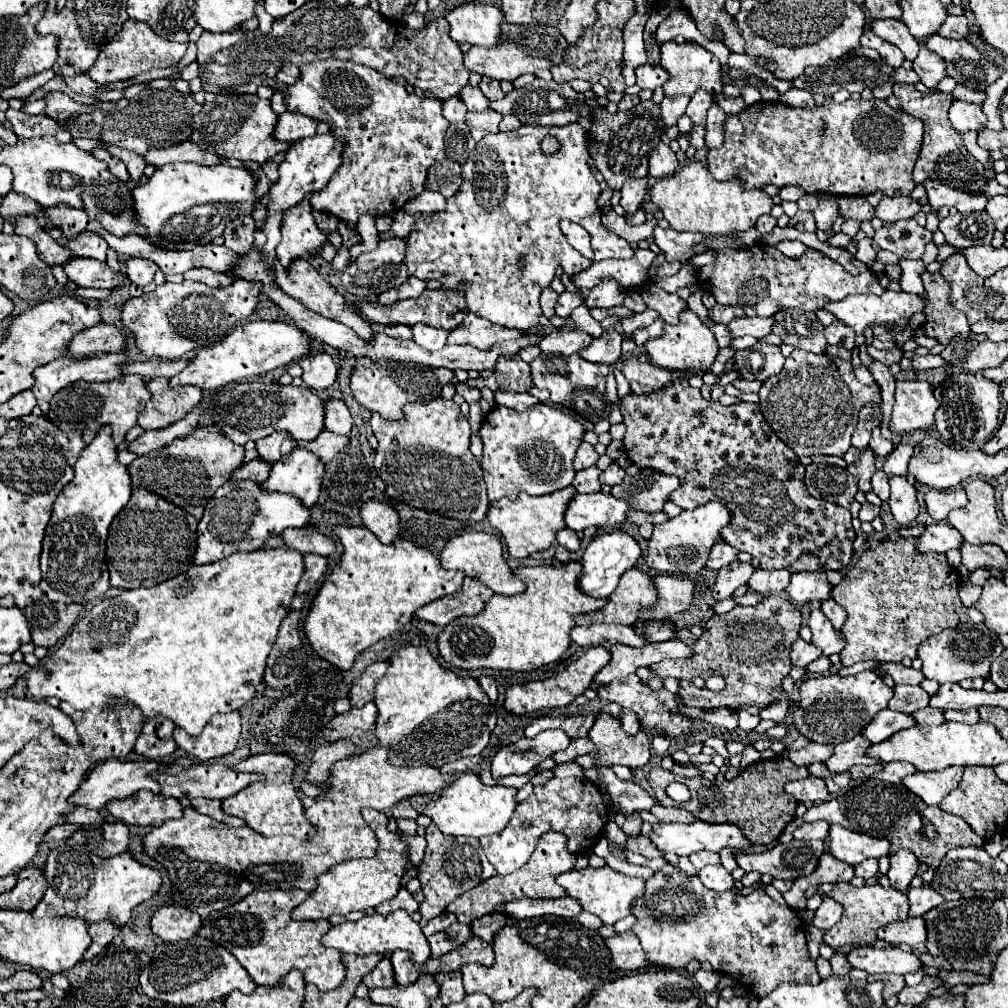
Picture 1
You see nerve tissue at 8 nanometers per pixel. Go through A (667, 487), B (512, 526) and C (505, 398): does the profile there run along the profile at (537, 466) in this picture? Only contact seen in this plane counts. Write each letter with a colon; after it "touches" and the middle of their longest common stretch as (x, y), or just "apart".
A: apart
B: touches (529, 495)
C: touches (515, 409)

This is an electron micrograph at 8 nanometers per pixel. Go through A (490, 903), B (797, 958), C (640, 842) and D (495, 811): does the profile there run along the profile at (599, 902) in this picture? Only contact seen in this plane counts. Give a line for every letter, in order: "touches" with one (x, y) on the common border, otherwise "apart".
A: touches (561, 885)
B: touches (637, 896)
C: apart
D: apart

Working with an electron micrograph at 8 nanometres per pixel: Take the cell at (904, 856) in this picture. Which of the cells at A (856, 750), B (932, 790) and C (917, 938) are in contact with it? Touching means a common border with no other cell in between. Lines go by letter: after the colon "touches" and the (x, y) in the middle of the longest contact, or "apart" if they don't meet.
A: apart
B: apart
C: apart

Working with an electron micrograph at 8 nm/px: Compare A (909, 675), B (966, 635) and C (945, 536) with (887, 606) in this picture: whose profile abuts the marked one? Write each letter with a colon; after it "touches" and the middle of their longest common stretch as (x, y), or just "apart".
A: touches (890, 662)
B: touches (934, 635)
C: touches (925, 551)

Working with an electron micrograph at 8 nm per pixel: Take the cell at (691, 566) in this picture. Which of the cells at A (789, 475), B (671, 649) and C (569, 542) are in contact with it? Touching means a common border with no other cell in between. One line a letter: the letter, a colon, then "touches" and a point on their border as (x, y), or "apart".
A: touches (722, 505)
B: apart
C: apart

